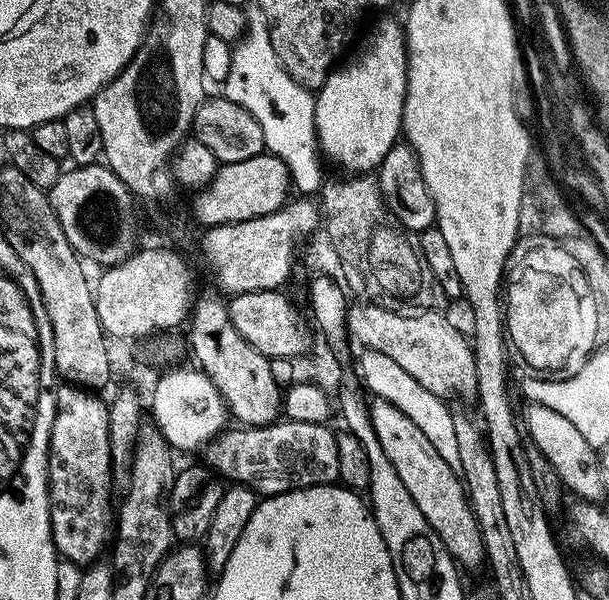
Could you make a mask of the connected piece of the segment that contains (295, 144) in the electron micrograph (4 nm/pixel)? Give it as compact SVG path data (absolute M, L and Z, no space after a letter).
M258 20L249 25L248 33L235 43L232 52L232 67L227 82L222 86L223 97L241 106L258 124L269 147L284 146L282 157L292 167L306 186L313 184L319 174L318 135L316 133L317 95L307 86L295 82L288 69L278 60L274 52L272 32L268 23Z

